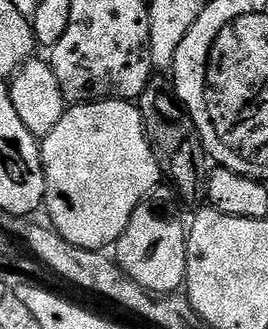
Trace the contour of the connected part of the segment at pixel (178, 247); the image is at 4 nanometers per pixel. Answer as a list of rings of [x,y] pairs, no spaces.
[[[151,203],[139,204],[126,226],[126,230],[114,245],[114,259],[120,268],[139,288],[153,294],[172,294],[185,287],[188,278],[188,237],[185,225],[176,220],[167,220],[156,208],[151,208]]]

